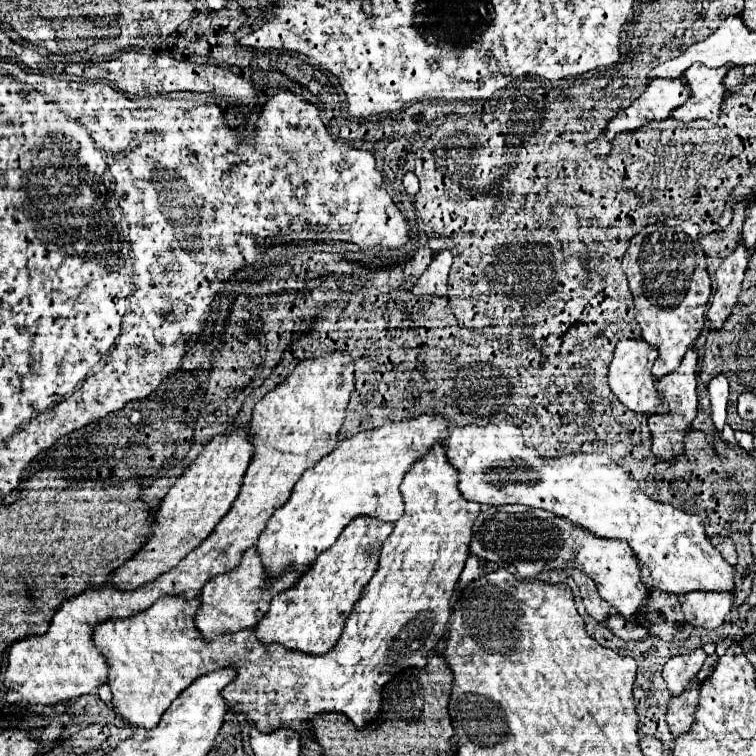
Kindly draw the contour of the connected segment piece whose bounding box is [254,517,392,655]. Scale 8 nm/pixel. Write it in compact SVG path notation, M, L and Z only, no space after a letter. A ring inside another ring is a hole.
M368 517L352 521L338 537L336 545L316 557L296 587L272 599L270 609L254 629L258 641L262 645L278 643L286 649L302 651L308 655L328 653L340 639L346 617L350 615L354 603L360 599L364 585L372 579L378 567L380 549L390 531L392 525L384 525Z

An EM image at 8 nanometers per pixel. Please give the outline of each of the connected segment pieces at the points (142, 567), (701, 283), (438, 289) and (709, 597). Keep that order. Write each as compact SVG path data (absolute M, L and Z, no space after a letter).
M246 427L232 431L230 435L214 437L164 497L162 507L156 511L156 521L146 545L112 573L110 583L124 591L136 589L176 567L208 537L208 533L212 533L224 513L228 513L236 493L240 491L240 481L244 479L244 469L248 467L250 457L252 443L248 441Z
M676 221L672 225L656 223L644 227L630 241L622 269L634 295L642 339L658 349L652 375L660 379L680 365L684 353L694 345L704 327L712 285L706 273L706 255L698 241L698 225L692 221Z
M450 251L436 253L432 263L428 265L428 269L424 271L424 275L414 285L412 293L414 295L438 295L438 297L444 297L446 295L446 281L448 281L450 265L452 265L452 253Z
M692 591L682 603L686 621L694 627L716 629L724 623L732 609L734 595L730 591Z

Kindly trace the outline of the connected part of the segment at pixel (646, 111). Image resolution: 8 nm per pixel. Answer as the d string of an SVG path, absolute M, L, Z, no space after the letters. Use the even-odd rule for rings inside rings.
M684 77L680 79L652 79L652 83L646 87L646 91L624 111L620 111L614 119L610 119L610 123L606 125L604 133L594 139L592 143L588 143L588 149L594 153L594 155L608 155L610 149L612 149L612 141L618 133L626 133L626 131L636 131L640 127L644 127L646 123L650 121L662 121L662 119L668 119L670 113L680 107L684 101L688 99L688 85L684 85Z

